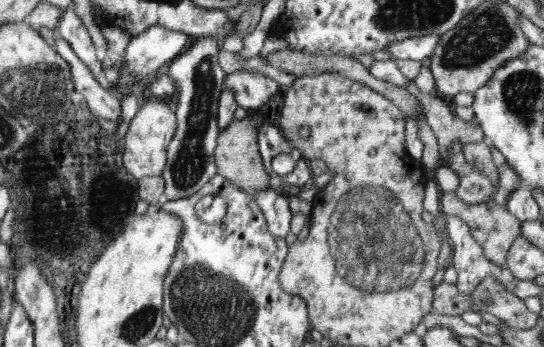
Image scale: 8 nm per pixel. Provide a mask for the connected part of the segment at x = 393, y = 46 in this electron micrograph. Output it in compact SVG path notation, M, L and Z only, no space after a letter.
M428 34L406 38L392 42L385 51L392 54L396 59L414 60L421 62L425 58L431 58L434 55L435 47L440 41L438 34Z

